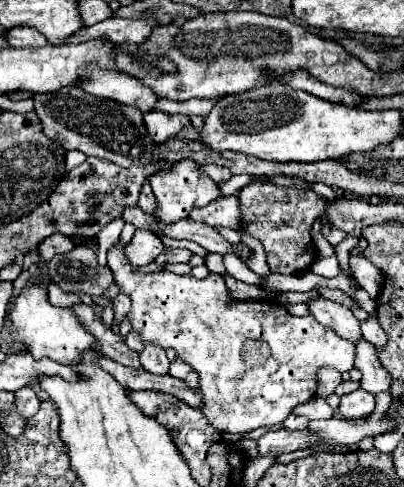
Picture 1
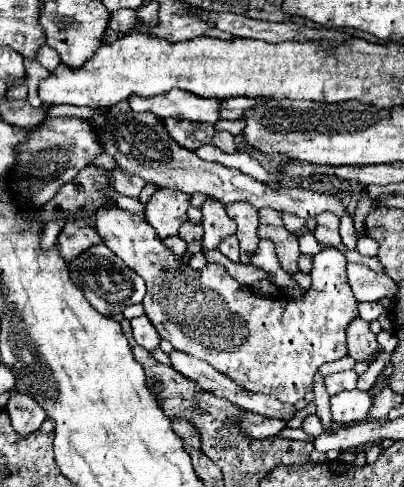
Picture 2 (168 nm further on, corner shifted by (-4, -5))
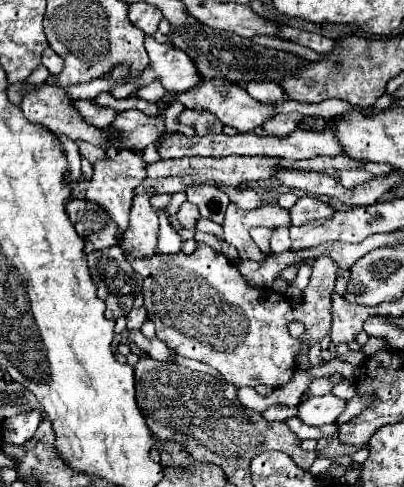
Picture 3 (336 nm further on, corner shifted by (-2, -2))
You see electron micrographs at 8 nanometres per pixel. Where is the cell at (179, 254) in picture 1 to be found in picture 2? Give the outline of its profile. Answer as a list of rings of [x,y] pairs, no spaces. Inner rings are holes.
[[[186,222],[182,228],[180,228],[180,238],[186,240],[186,244],[190,242],[200,242],[202,240],[202,226],[200,224],[192,224],[192,222]]]

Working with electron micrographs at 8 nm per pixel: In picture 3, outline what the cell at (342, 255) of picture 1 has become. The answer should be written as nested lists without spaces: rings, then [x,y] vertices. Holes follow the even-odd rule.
[[[350,169],[350,171],[338,171],[338,177],[344,187],[354,187],[358,183],[366,183],[368,179],[372,179],[372,173],[364,169]]]

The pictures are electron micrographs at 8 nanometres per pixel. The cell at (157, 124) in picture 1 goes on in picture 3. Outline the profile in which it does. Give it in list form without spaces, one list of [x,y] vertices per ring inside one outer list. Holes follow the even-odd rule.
[[[184,111],[180,117],[178,117],[178,123],[184,123],[184,125],[190,125],[194,127],[194,131],[198,135],[206,135],[206,133],[220,133],[222,131],[222,123],[218,121],[216,115],[210,115],[210,111]]]

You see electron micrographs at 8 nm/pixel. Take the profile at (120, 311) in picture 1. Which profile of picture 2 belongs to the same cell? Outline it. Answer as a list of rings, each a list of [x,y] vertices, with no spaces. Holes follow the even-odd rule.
[[[104,244],[92,246],[92,250],[86,250],[84,254],[76,256],[72,262],[68,262],[68,270],[76,282],[80,282],[80,290],[84,290],[84,296],[88,298],[90,306],[98,310],[104,316],[122,314],[126,306],[142,302],[146,294],[144,280],[132,272],[122,260],[118,260]]]

